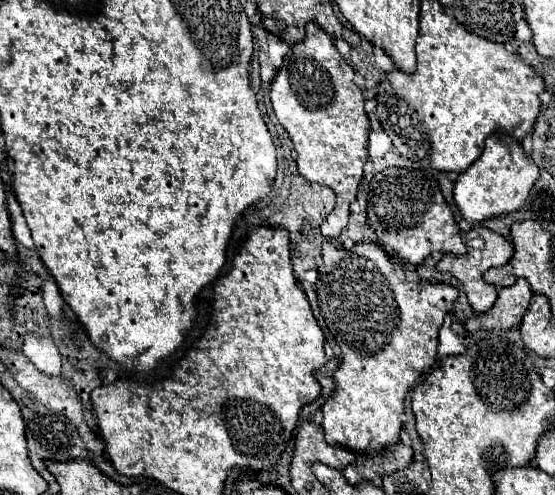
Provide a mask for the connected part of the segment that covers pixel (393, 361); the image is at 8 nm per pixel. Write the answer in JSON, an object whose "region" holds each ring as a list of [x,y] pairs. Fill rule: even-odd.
{"region":[[[325,241],[321,259],[315,291],[321,315],[343,353],[343,361],[333,371],[335,391],[321,409],[325,439],[331,445],[337,443],[353,451],[373,453],[399,439],[405,393],[417,385],[421,371],[431,371],[437,355],[439,327],[447,315],[447,305],[451,305],[459,293],[447,283],[425,285],[421,281],[407,281],[403,265],[395,257],[389,257],[377,243],[355,243],[351,249],[345,249],[335,241]]]}

